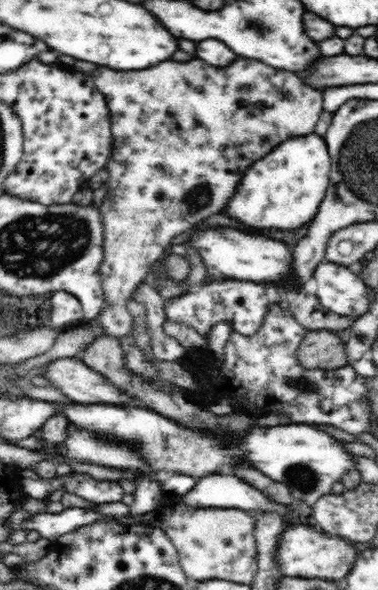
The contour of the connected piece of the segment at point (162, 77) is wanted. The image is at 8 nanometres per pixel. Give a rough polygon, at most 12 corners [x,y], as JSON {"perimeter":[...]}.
{"perimeter":[[259,60],[91,72],[105,336],[323,93]]}

